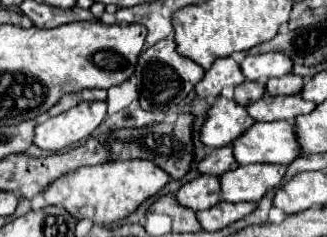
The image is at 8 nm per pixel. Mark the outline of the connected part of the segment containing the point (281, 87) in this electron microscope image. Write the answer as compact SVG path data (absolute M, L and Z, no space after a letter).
M293 73L267 81L269 95L297 95L301 93L301 89L303 89L303 77L293 75Z

